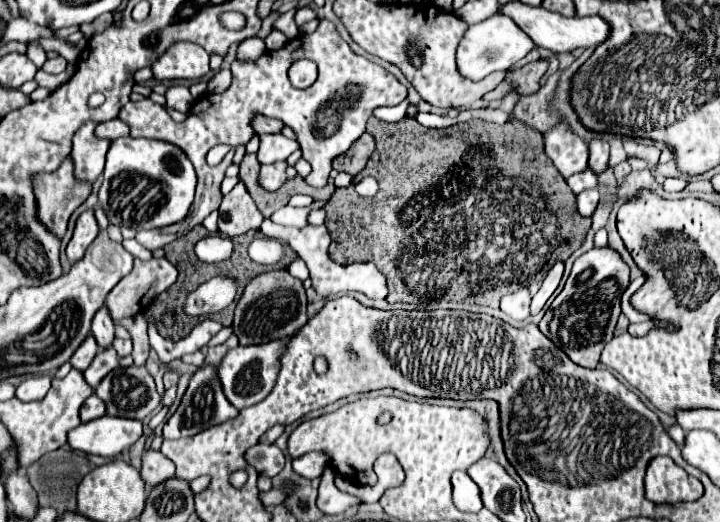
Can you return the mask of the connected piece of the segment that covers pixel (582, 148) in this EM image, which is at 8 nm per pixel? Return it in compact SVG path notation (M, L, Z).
M556 124L544 132L544 146L548 158L564 178L588 168L588 146L566 124Z

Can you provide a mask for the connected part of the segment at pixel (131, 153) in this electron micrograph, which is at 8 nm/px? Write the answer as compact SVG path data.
M124 136L110 144L98 200L110 222L136 230L148 230L182 220L192 204L194 188L194 166L178 146L154 138Z

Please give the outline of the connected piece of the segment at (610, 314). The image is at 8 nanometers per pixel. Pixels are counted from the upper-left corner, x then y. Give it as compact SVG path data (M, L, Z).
M592 248L574 260L564 290L554 298L548 312L538 322L540 332L568 354L574 364L596 368L604 342L612 338L620 314L620 296L630 284L630 268L622 256L610 248Z

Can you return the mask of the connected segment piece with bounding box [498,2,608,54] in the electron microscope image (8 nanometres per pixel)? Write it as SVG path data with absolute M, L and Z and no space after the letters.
M508 2L508 4L500 6L498 12L504 14L504 16L510 16L534 40L536 46L546 48L554 54L570 52L574 48L594 48L600 42L604 42L604 38L608 36L608 24L600 16L586 16L586 18L572 16L572 18L566 18L566 16L556 14L556 12L548 12L542 6L534 8L534 6L522 4L522 2Z

